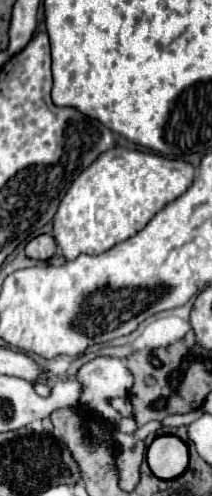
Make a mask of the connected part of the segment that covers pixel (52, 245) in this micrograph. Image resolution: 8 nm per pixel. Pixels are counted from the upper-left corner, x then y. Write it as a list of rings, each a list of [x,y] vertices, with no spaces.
[[[114,147],[74,179],[52,219],[52,232],[32,239],[26,245],[26,255],[48,261],[56,255],[56,243],[66,259],[76,259],[80,253],[100,255],[144,229],[164,205],[178,199],[192,185],[192,179],[194,167],[186,161]]]

